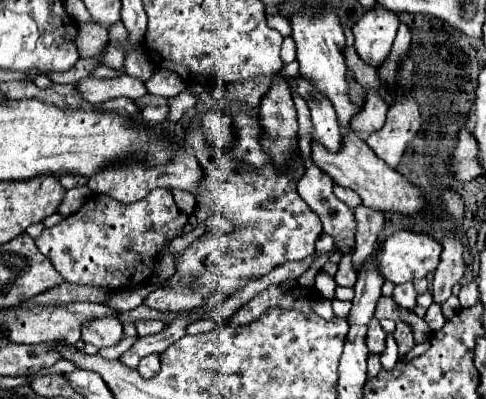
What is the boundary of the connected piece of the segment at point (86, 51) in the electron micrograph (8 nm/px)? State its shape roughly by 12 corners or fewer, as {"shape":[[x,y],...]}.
{"shape":[[80,25],[80,57],[94,57],[106,49],[108,29]]}

